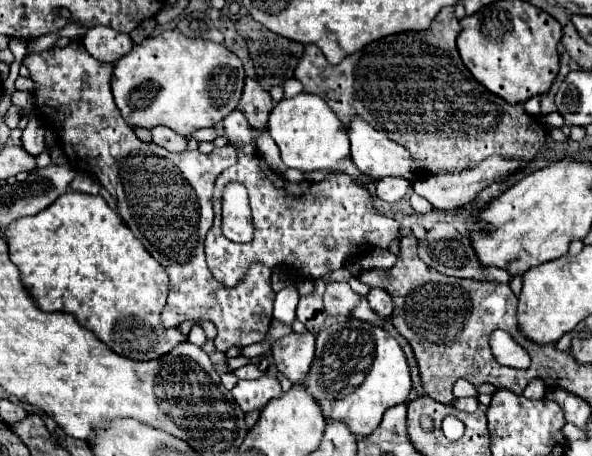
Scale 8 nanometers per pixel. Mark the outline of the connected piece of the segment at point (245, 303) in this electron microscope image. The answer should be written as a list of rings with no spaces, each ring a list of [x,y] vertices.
[[[71,41],[71,45],[59,49],[47,49],[43,53],[33,53],[23,59],[23,65],[29,69],[29,77],[35,83],[35,111],[39,113],[41,121],[47,121],[53,127],[59,127],[61,137],[71,137],[69,145],[63,145],[63,149],[77,159],[101,159],[99,165],[107,167],[109,177],[113,177],[115,183],[115,199],[117,199],[117,211],[125,225],[131,229],[131,233],[143,243],[143,247],[167,269],[171,279],[171,291],[167,297],[167,305],[161,313],[163,325],[179,327],[187,319],[207,319],[217,327],[215,347],[219,351],[229,351],[231,347],[247,347],[253,343],[261,343],[267,339],[271,321],[273,321],[273,301],[275,293],[271,289],[271,271],[263,263],[253,263],[249,267],[249,275],[237,283],[237,287],[225,287],[217,283],[207,269],[205,253],[203,253],[203,241],[207,231],[213,225],[213,185],[221,171],[231,167],[237,161],[237,151],[227,145],[223,149],[215,149],[209,155],[203,155],[201,151],[183,151],[183,153],[171,153],[155,143],[143,143],[137,139],[135,131],[125,125],[123,117],[119,115],[119,109],[115,107],[113,93],[111,93],[111,63],[103,63],[93,59],[81,41]]]

